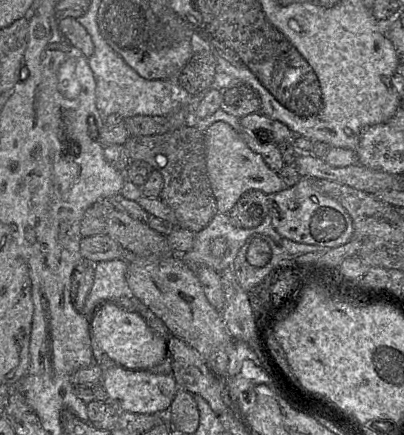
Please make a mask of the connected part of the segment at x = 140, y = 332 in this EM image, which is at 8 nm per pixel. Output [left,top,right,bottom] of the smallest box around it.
[92,303,167,370]

